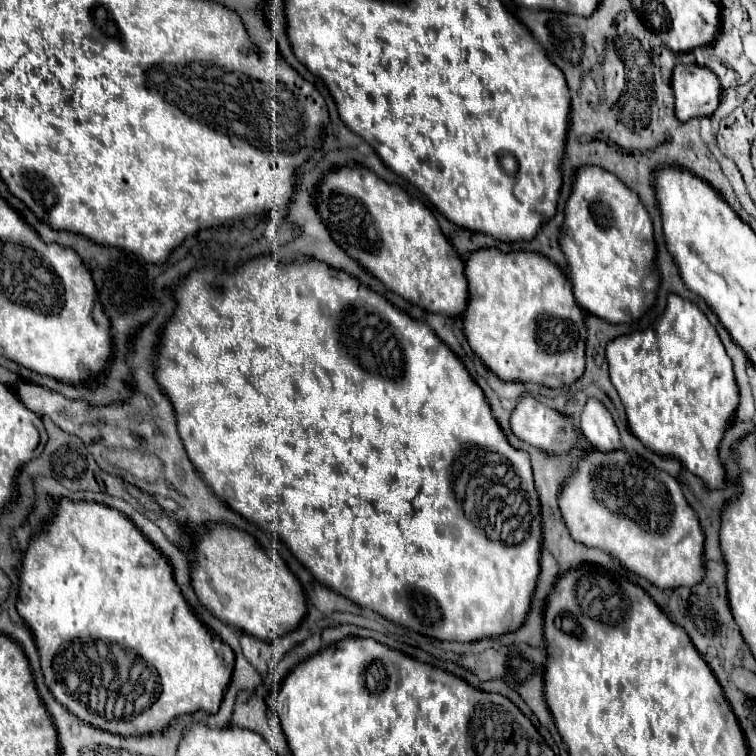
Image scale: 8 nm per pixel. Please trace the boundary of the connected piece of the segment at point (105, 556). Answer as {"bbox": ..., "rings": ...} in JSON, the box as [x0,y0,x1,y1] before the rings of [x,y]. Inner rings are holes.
{"bbox":[16,499,234,737],"rings":[[[68,499],[58,503],[50,527],[32,539],[26,549],[16,607],[34,633],[44,681],[52,695],[78,719],[102,731],[124,737],[148,735],[164,731],[164,727],[178,715],[196,711],[216,713],[224,699],[224,691],[232,681],[234,651],[222,639],[212,635],[190,609],[174,581],[170,561],[128,517],[102,503]],[[108,641],[118,643],[118,647],[112,649],[112,655],[102,655],[110,649]],[[154,693],[160,693],[162,701],[150,701]]]}

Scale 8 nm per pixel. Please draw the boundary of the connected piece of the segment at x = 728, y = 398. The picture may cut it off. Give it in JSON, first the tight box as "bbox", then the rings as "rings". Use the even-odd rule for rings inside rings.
{"bbox":[606,295,738,489],"rings":[[[670,295],[664,315],[650,331],[636,331],[616,337],[606,347],[610,379],[626,407],[628,427],[644,447],[658,455],[678,459],[690,473],[700,477],[706,489],[726,487],[726,467],[720,459],[720,443],[738,407],[738,385],[732,361],[708,317],[692,301]]]}

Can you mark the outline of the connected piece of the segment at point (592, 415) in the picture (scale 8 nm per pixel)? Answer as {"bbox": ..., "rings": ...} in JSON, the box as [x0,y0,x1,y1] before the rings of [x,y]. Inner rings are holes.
{"bbox":[580,399,622,451],"rings":[[[590,399],[580,415],[580,429],[584,433],[584,437],[598,449],[598,451],[614,451],[614,449],[622,449],[622,441],[620,441],[620,433],[618,427],[612,419],[612,415],[608,413],[608,409],[596,401]]]}

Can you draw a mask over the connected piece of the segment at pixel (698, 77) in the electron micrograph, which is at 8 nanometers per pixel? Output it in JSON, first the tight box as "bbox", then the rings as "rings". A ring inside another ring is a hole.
{"bbox":[672,65,722,121],"rings":[[[678,65],[672,75],[676,97],[676,117],[688,121],[692,117],[710,117],[722,97],[716,73],[702,65]]]}

